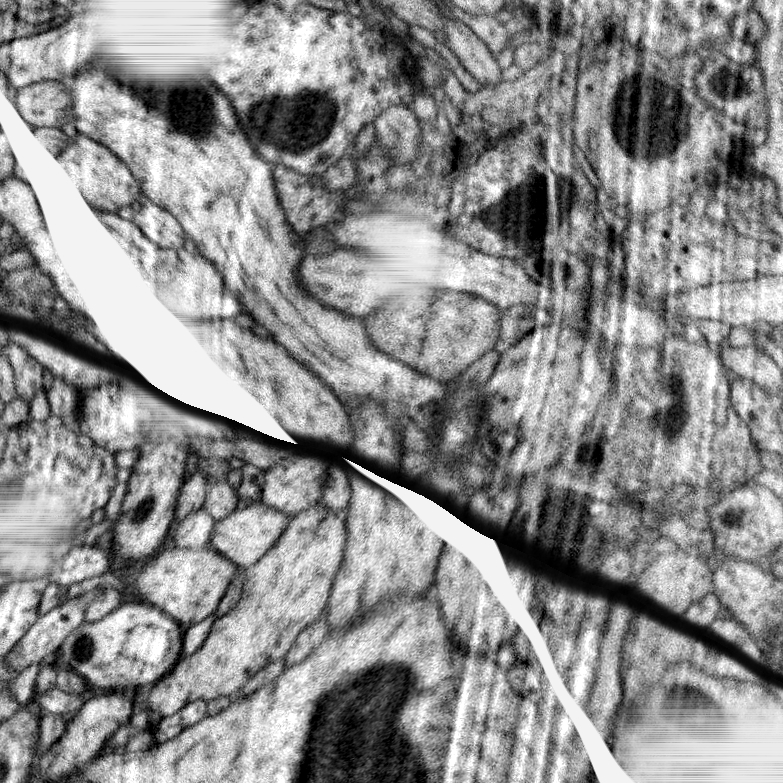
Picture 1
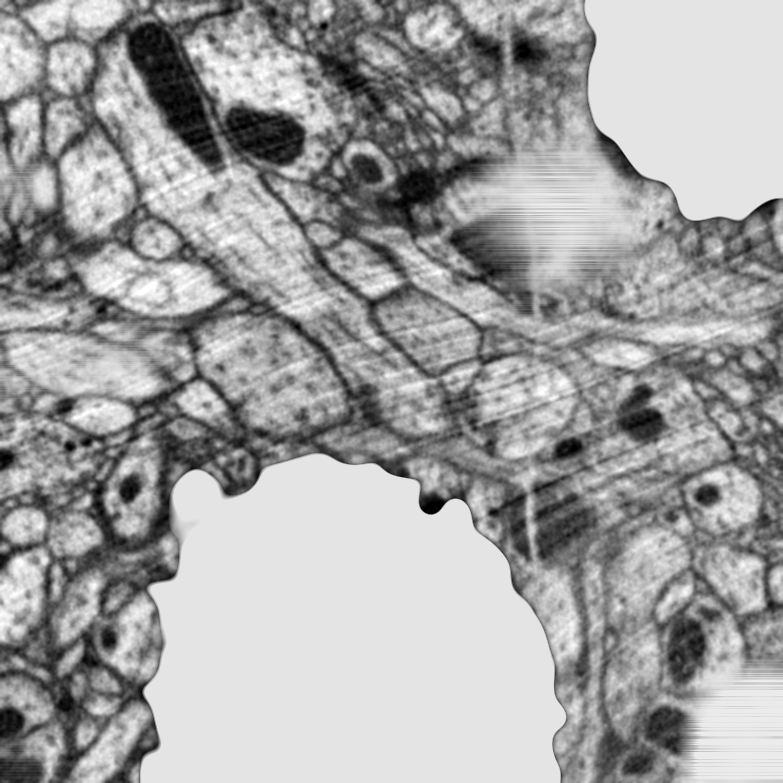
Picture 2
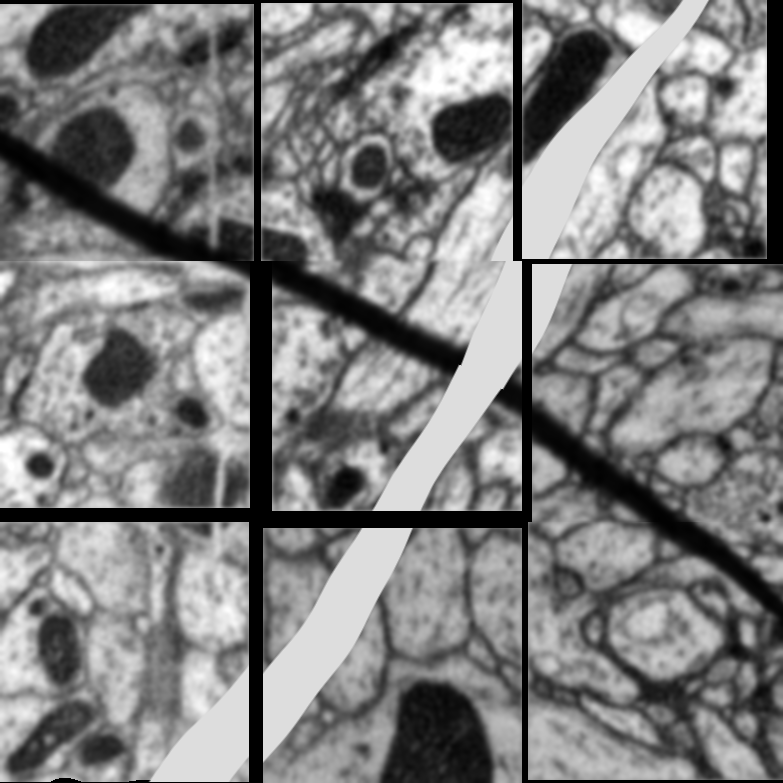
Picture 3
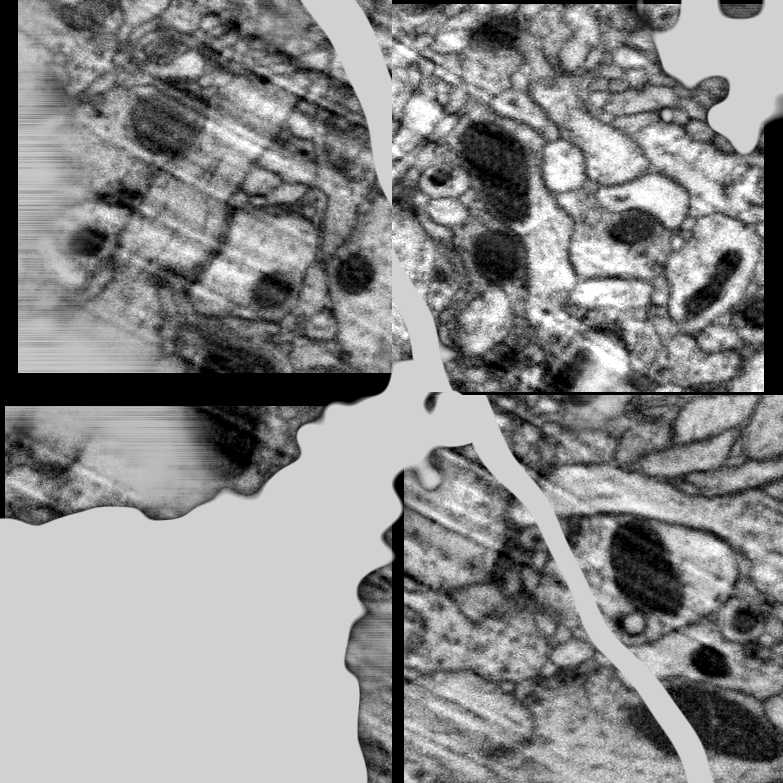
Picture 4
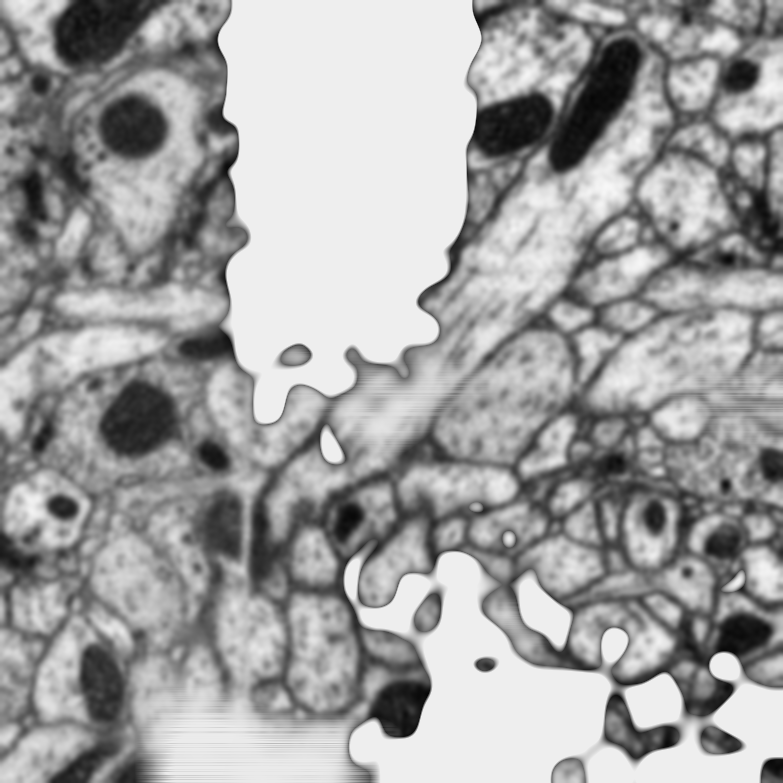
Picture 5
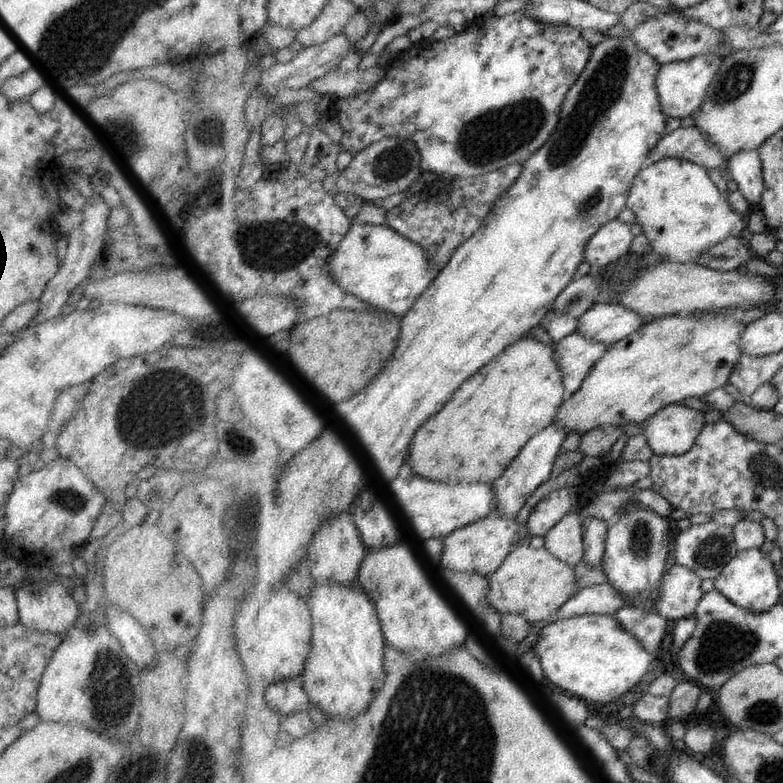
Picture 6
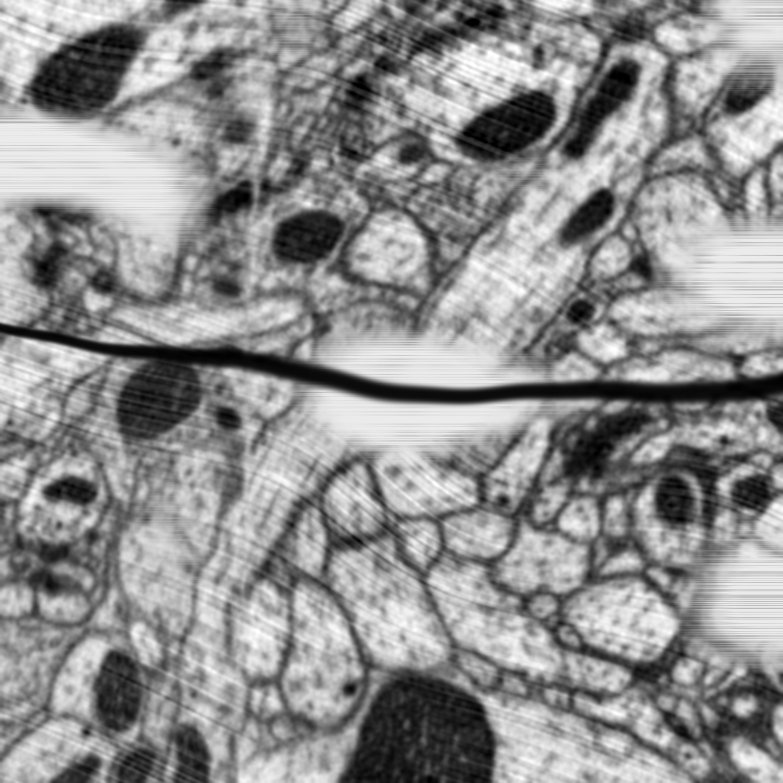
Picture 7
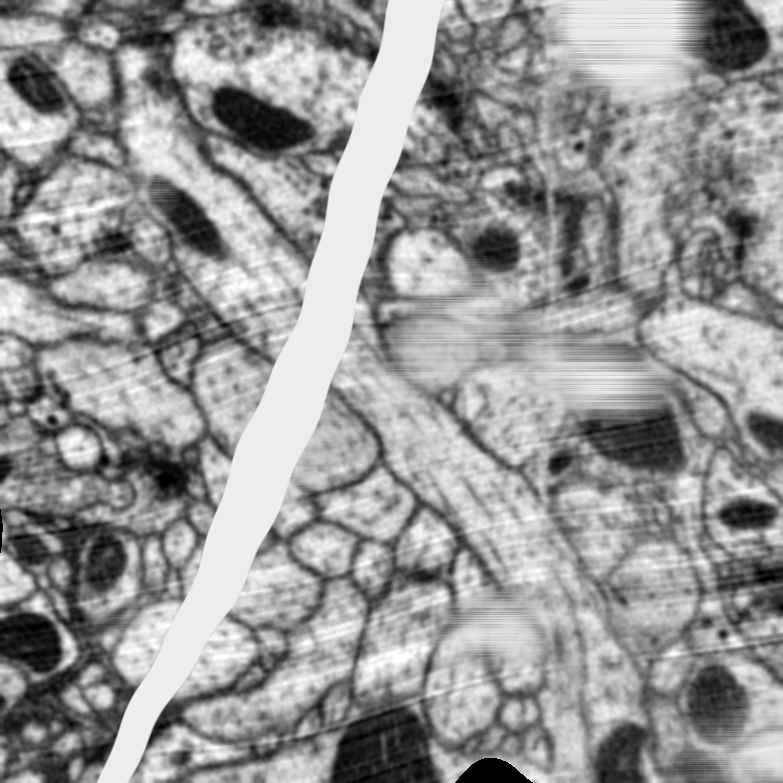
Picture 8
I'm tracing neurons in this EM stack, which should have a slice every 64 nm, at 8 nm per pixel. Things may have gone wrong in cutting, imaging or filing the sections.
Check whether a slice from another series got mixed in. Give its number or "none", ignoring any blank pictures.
4

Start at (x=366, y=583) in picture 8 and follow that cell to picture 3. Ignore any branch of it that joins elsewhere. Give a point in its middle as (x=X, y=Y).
(x=491, y=501)

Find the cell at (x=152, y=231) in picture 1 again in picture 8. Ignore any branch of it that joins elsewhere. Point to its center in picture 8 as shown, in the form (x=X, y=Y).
(x=148, y=240)

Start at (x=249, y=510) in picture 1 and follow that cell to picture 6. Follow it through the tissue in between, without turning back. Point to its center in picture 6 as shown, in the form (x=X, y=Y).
(x=484, y=546)

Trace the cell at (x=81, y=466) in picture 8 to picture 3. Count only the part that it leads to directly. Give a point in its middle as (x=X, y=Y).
(x=692, y=461)

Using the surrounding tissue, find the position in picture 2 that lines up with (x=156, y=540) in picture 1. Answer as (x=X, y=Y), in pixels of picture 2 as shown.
(x=153, y=511)

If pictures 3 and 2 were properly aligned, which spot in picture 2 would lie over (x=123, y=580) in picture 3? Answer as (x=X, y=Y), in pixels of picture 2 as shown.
(x=624, y=598)

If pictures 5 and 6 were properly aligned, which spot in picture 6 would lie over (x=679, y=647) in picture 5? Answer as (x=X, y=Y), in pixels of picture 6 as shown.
(x=660, y=662)

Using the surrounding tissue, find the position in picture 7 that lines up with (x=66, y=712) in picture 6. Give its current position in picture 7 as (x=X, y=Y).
(x=77, y=704)

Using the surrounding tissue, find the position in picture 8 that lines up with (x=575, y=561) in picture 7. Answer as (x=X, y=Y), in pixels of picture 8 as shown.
(x=187, y=578)

